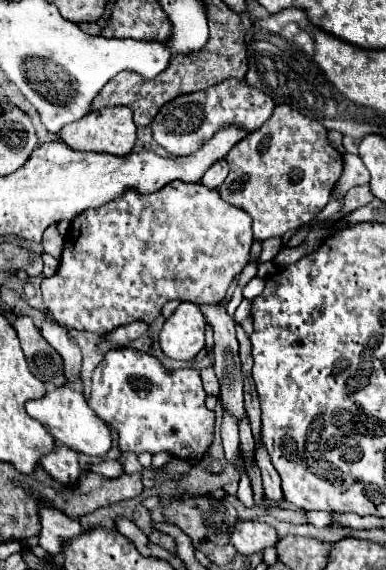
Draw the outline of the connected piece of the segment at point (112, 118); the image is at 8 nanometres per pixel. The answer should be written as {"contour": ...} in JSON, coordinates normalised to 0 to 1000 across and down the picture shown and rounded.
{"contour":[[[282,186],[267,193],[241,193],[231,204],[215,204],[205,214],[168,221],[153,235],[189,263],[215,267],[282,267],[303,274],[324,274],[345,263],[355,242],[355,221],[345,214],[345,196],[329,186]]]}

